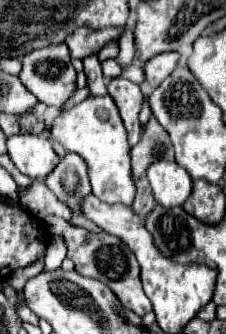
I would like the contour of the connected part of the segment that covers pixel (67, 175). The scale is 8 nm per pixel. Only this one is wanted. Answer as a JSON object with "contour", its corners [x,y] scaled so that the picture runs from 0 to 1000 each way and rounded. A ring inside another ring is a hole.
{"contour":[[[296,458],[288,476],[243,500],[243,512],[208,524],[199,548],[243,578],[252,596],[305,608],[305,626],[323,632],[323,656],[314,656],[323,674],[394,686],[412,698],[447,692],[420,668],[394,668],[394,656],[341,644],[341,608],[358,602],[358,584],[403,578],[403,554],[385,536],[385,494],[350,464]]]}

